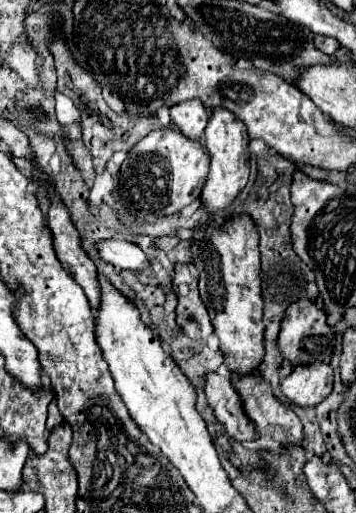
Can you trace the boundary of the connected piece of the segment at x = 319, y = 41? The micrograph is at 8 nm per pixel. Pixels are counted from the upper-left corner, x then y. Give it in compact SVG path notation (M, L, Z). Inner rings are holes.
M315 35L314 36L314 44L321 53L325 53L325 55L333 55L335 51L337 51L337 47L339 47L339 41L337 39L331 39L331 37L327 37L327 35Z

